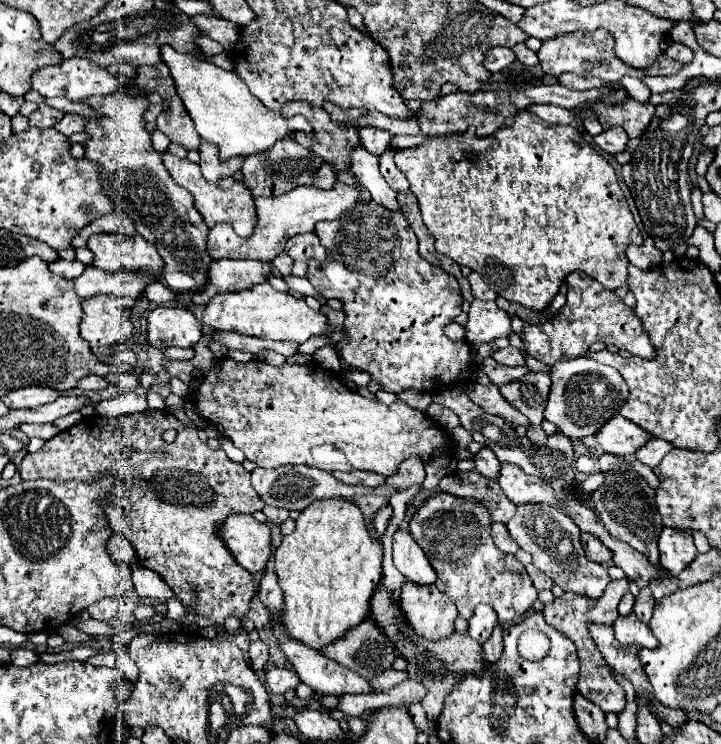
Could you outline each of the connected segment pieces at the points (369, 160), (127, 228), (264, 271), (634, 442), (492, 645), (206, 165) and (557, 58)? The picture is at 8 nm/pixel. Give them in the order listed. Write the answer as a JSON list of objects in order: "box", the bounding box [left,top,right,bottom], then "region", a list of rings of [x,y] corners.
[{"box":[349,144,399,210],"region":[[[361,144],[351,152],[349,172],[361,182],[361,186],[367,188],[367,192],[377,204],[385,206],[387,210],[399,210],[397,192],[389,188],[389,184],[379,172],[379,158],[369,154]]]},{"box":[71,212,135,248],"region":[[[109,212],[109,214],[103,214],[99,216],[97,220],[93,220],[91,224],[87,224],[79,236],[75,236],[71,240],[71,246],[73,248],[83,248],[87,244],[87,238],[91,234],[103,234],[103,232],[123,232],[123,234],[133,234],[135,232],[135,226],[131,224],[131,220],[125,216],[125,214],[119,214],[119,212]]]},{"box":[191,260,271,304],"region":[[[217,260],[209,264],[207,284],[191,296],[193,304],[205,304],[219,292],[241,292],[271,274],[269,264],[255,264],[255,260]]]},{"box":[595,416,653,456],"region":[[[613,416],[595,436],[597,444],[611,454],[617,456],[633,456],[641,446],[645,446],[653,436],[633,424],[631,420],[619,416]]]},{"box":[481,626,503,664],"region":[[[495,626],[491,638],[483,644],[481,656],[483,656],[485,662],[491,662],[491,664],[493,664],[495,660],[499,660],[501,650],[503,650],[503,638],[501,638],[501,634],[503,634],[503,628],[501,628],[501,626]]]},{"box":[199,140,245,182],"region":[[[201,140],[199,144],[199,156],[201,156],[199,162],[201,172],[209,182],[219,182],[221,178],[233,176],[245,160],[243,156],[235,156],[233,160],[219,160],[219,150],[215,148],[215,144],[207,144],[205,140]]]},{"box":[537,28,685,84],"region":[[[597,28],[595,32],[559,34],[555,38],[543,40],[543,44],[541,44],[539,52],[537,52],[537,58],[539,58],[539,64],[541,64],[543,72],[547,72],[547,74],[559,76],[563,72],[573,72],[573,74],[579,74],[579,76],[597,76],[605,84],[619,82],[623,76],[635,76],[635,78],[643,78],[643,76],[671,76],[671,74],[679,72],[679,68],[685,66],[679,60],[673,60],[673,58],[669,58],[665,54],[659,54],[649,68],[633,68],[633,66],[629,66],[629,64],[625,64],[623,60],[617,58],[617,54],[615,54],[615,40],[603,28]]]}]

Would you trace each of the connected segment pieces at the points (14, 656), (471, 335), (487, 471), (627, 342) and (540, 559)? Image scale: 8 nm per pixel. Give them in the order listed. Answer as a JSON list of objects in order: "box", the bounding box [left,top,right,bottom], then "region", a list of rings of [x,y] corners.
[{"box":[11,648,39,666],"region":[[[15,648],[15,650],[11,650],[11,662],[15,666],[31,666],[31,664],[35,664],[39,660],[37,660],[35,650],[31,650],[31,648]]]},{"box":[467,300,511,342],"region":[[[473,300],[469,306],[467,320],[467,342],[493,342],[495,338],[511,334],[511,320],[505,310],[501,310],[495,302]]]},{"box":[473,448,499,478],"region":[[[481,448],[475,456],[473,456],[473,460],[475,460],[475,468],[483,474],[483,476],[487,476],[487,478],[497,478],[497,472],[499,472],[499,460],[497,460],[497,456],[493,454],[493,450],[491,448]]]},{"box":[521,272,655,366],"region":[[[573,272],[567,276],[567,302],[559,310],[559,314],[547,324],[525,324],[521,340],[525,344],[527,354],[547,366],[583,356],[583,352],[587,352],[589,346],[596,342],[627,350],[639,358],[655,356],[655,348],[649,340],[649,334],[643,330],[643,324],[637,314],[629,310],[615,292],[603,288],[599,282],[595,282],[583,272]]]},{"box":[505,504,609,598],"region":[[[519,504],[515,516],[505,524],[511,538],[519,544],[521,550],[527,550],[533,556],[533,564],[547,574],[563,592],[575,592],[589,598],[599,598],[603,588],[609,584],[609,574],[601,564],[589,562],[585,558],[577,524],[565,516],[559,508],[549,504]]]}]

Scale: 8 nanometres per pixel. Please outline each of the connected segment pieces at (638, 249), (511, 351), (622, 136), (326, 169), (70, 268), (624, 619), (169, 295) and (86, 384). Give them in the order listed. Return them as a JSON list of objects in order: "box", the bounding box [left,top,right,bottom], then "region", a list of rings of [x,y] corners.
[{"box":[627,238,661,270],"region":[[[647,238],[641,246],[633,246],[627,248],[627,258],[633,266],[641,268],[641,270],[647,270],[647,268],[655,268],[655,266],[661,266],[661,252],[653,246],[653,240]]]},{"box":[491,346,525,366],"region":[[[507,346],[503,350],[497,350],[491,354],[499,364],[505,364],[505,366],[523,366],[525,364],[525,356],[521,350],[513,348],[513,346]]]},{"box":[593,126,627,154],"region":[[[613,126],[613,128],[607,128],[603,130],[601,134],[593,136],[593,142],[607,154],[617,154],[617,152],[623,152],[625,146],[627,146],[627,134],[623,132],[623,128],[619,126]]]},{"box":[313,164,337,188],"region":[[[323,164],[323,168],[319,168],[319,172],[315,174],[315,182],[313,182],[317,188],[333,188],[337,184],[337,178],[335,178],[335,168],[331,164]]]},{"box":[49,258,85,280],"region":[[[59,258],[59,260],[55,260],[55,262],[49,264],[49,270],[51,270],[53,274],[59,274],[59,276],[67,278],[67,280],[75,280],[77,276],[83,274],[85,264],[81,264],[79,260],[61,260],[61,258]]]},{"box":[613,614,657,648],"region":[[[635,614],[619,616],[613,624],[615,628],[615,638],[623,646],[639,646],[639,648],[655,648],[657,638],[649,630],[647,624],[643,624]]]},{"box":[143,282,177,306],"region":[[[155,282],[155,284],[149,284],[149,286],[145,288],[143,296],[145,296],[149,302],[157,304],[157,306],[165,306],[165,304],[173,304],[173,300],[175,300],[177,294],[171,292],[171,290],[167,290],[167,286],[163,286],[161,282]]]},{"box":[77,376,109,392],"region":[[[85,376],[83,380],[79,380],[79,384],[77,384],[77,388],[79,390],[95,390],[95,392],[101,392],[101,390],[105,390],[109,386],[109,380],[105,380],[105,378],[99,378],[99,376]]]}]

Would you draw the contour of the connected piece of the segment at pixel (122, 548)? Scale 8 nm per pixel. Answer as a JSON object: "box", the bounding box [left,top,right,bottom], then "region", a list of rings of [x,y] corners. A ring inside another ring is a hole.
{"box":[109,534,137,564],"region":[[[111,534],[109,552],[111,552],[111,556],[117,556],[117,562],[129,562],[131,564],[137,560],[135,550],[133,550],[133,546],[125,534]]]}

